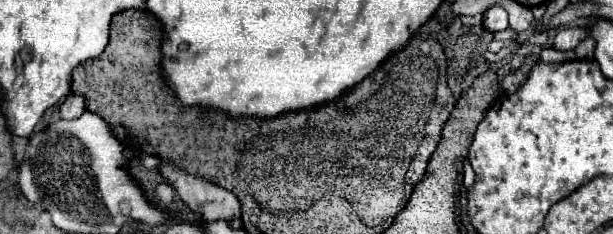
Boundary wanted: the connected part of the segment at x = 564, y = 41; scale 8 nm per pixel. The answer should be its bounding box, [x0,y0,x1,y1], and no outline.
[552,26,586,52]

